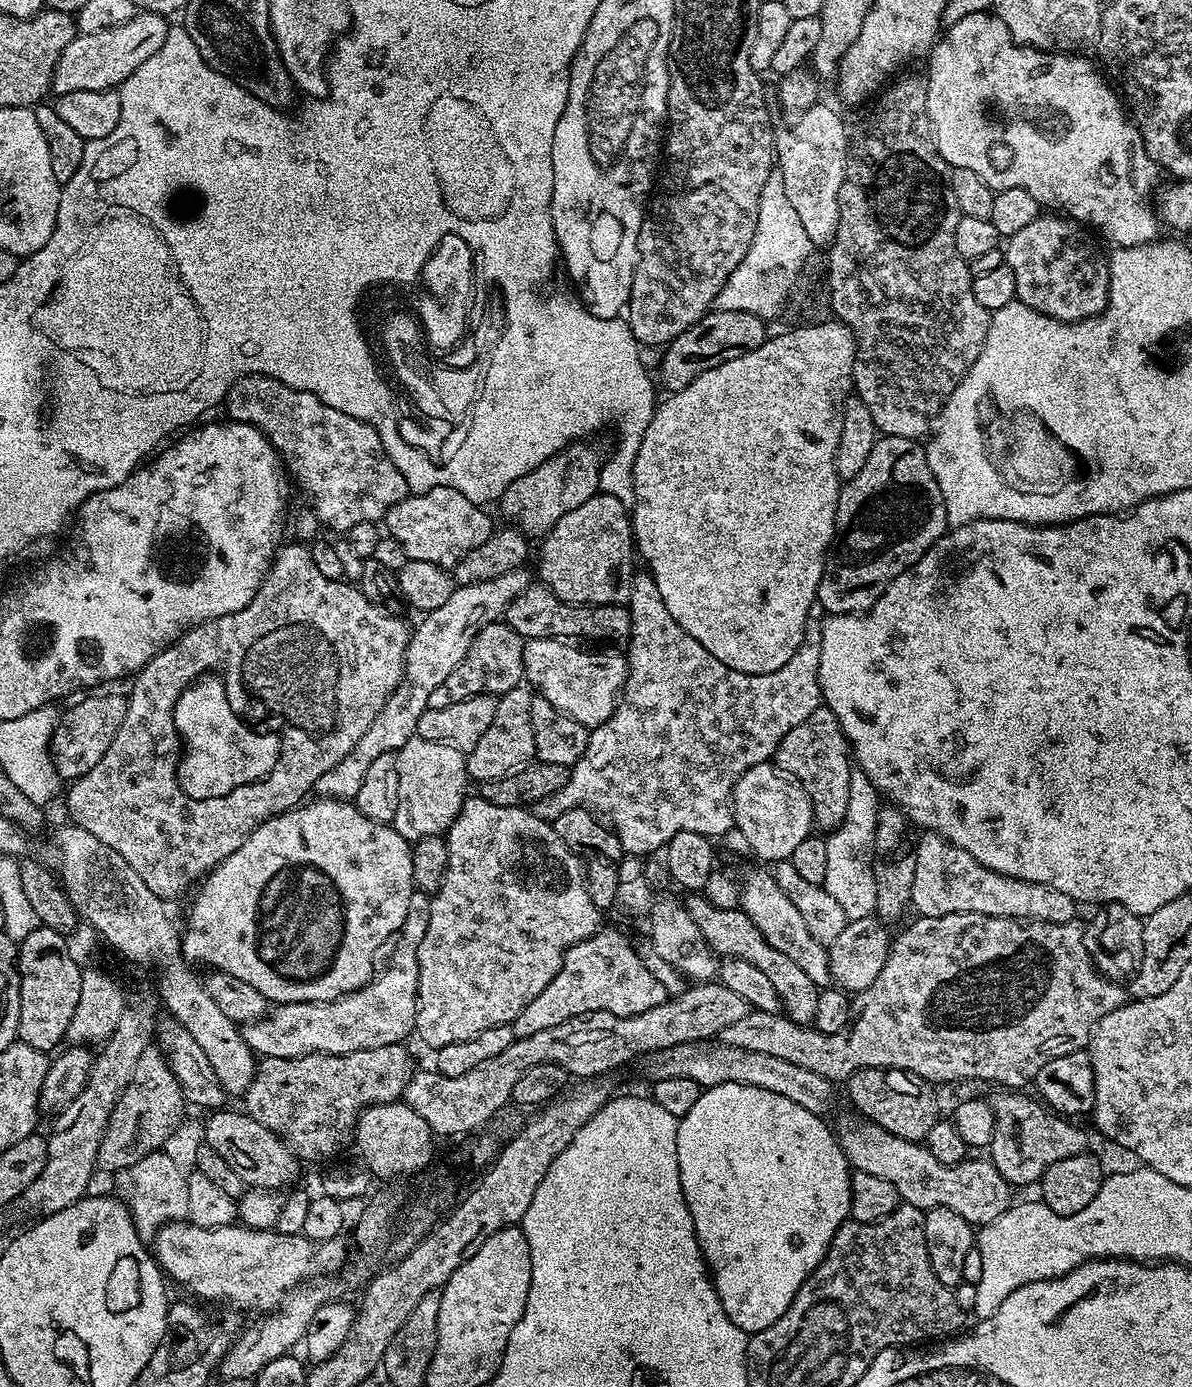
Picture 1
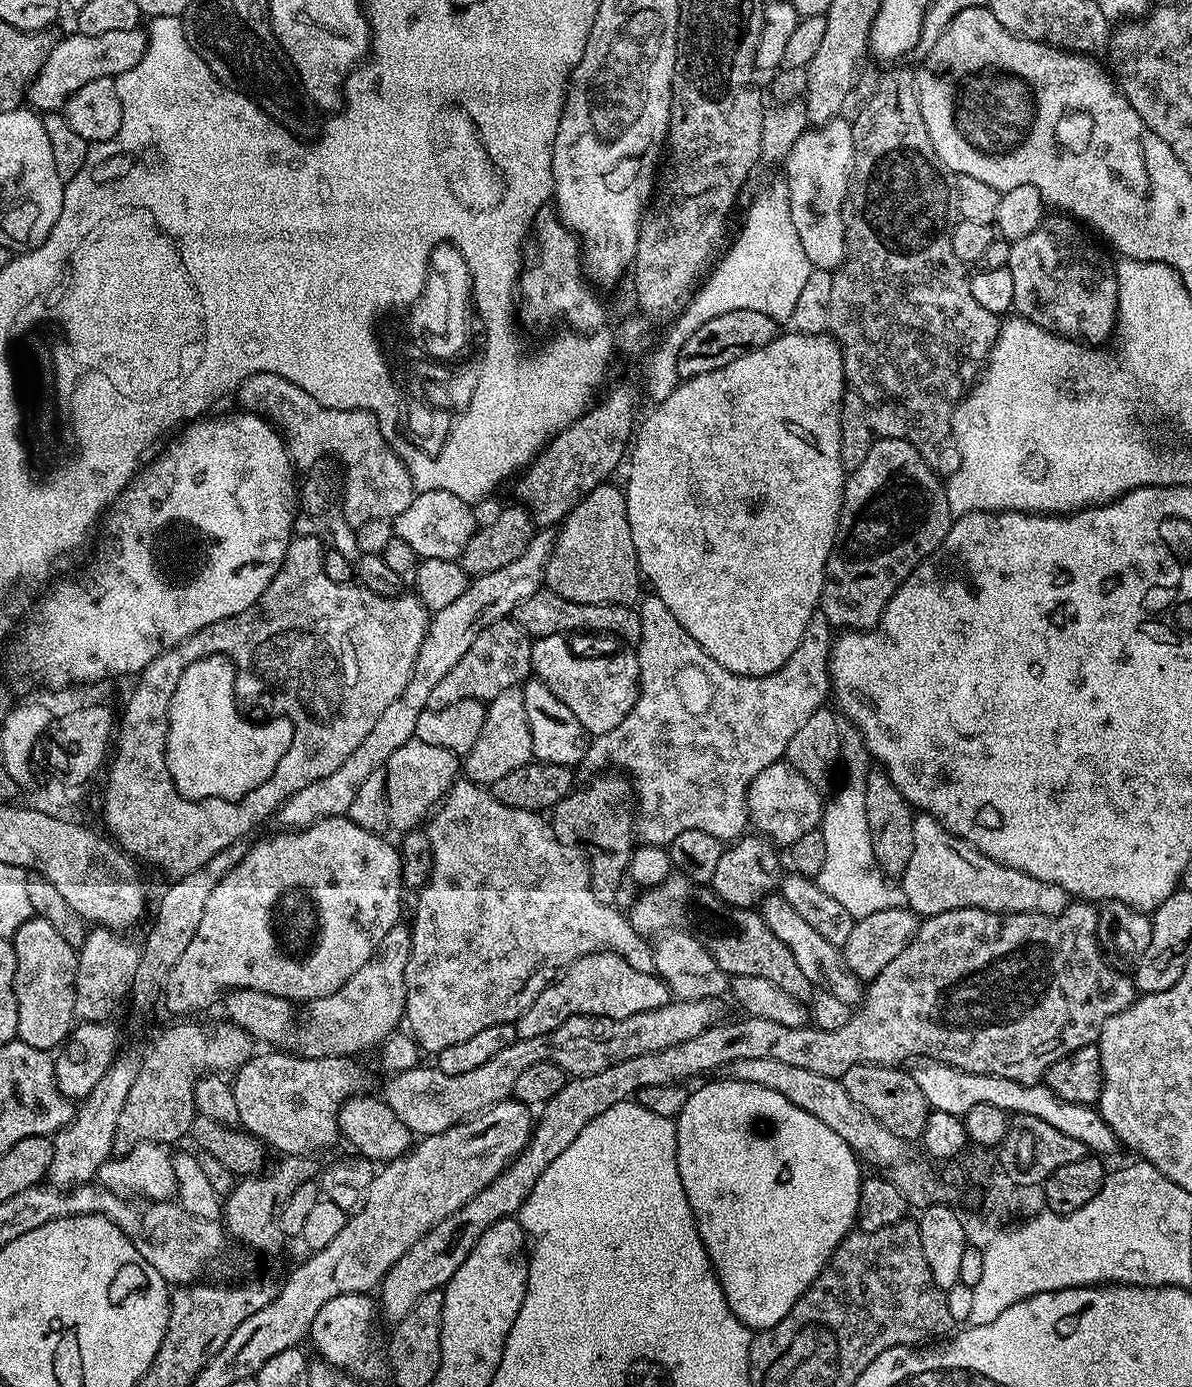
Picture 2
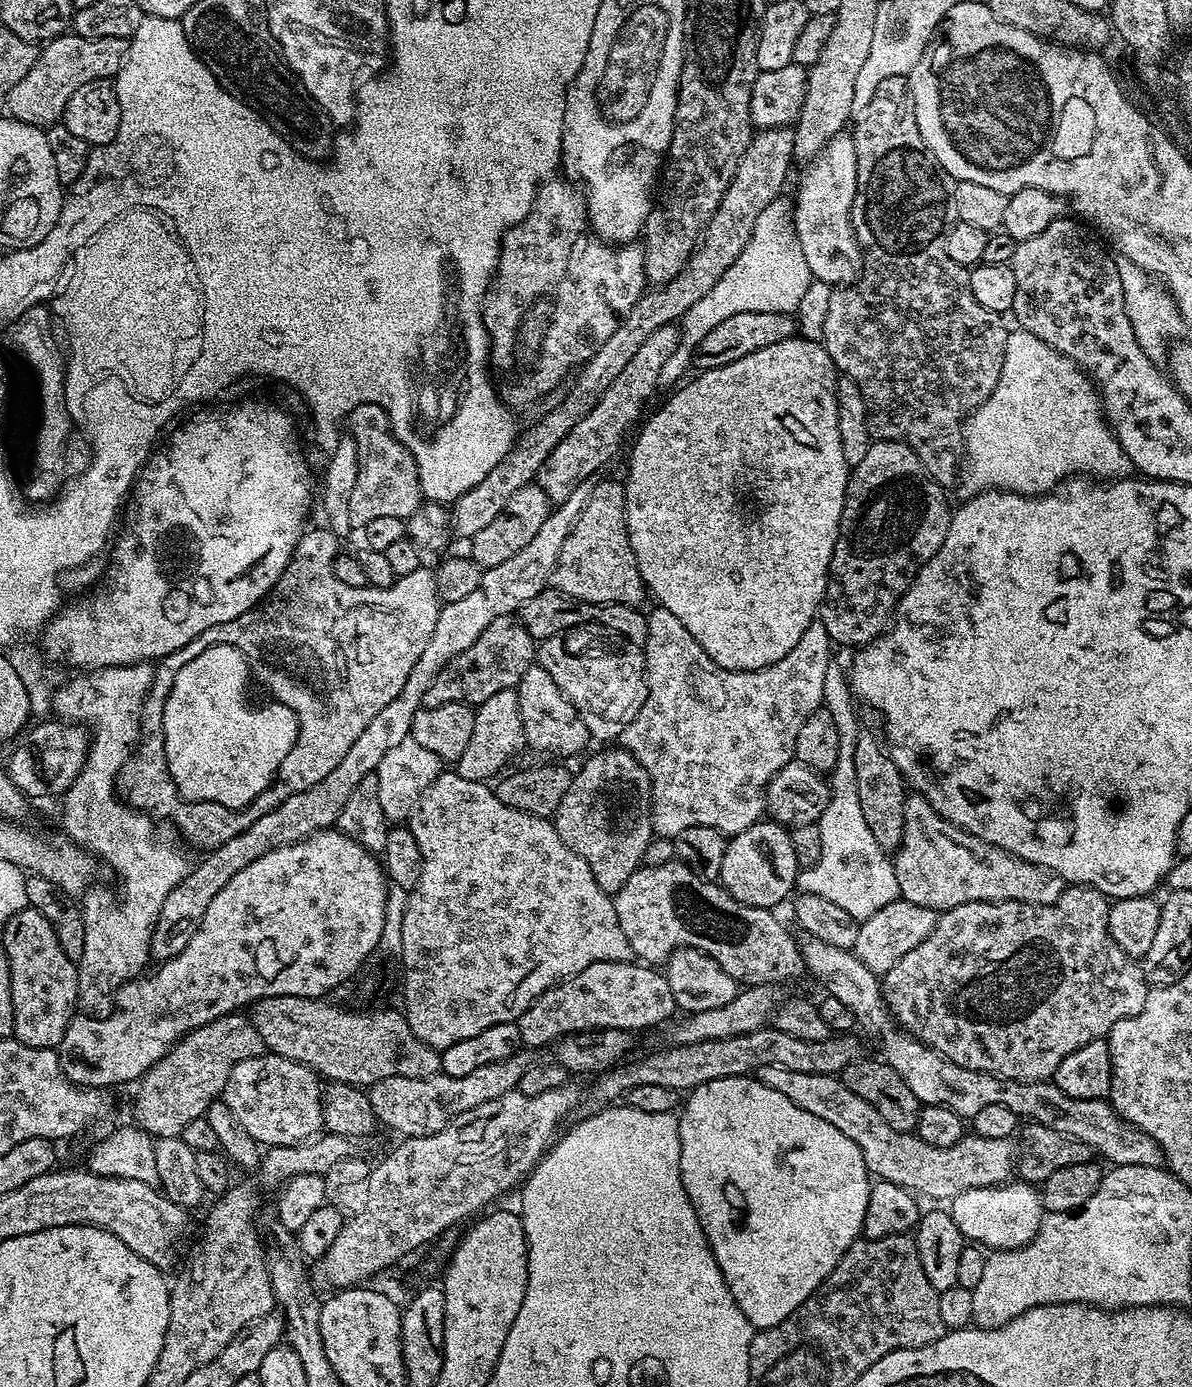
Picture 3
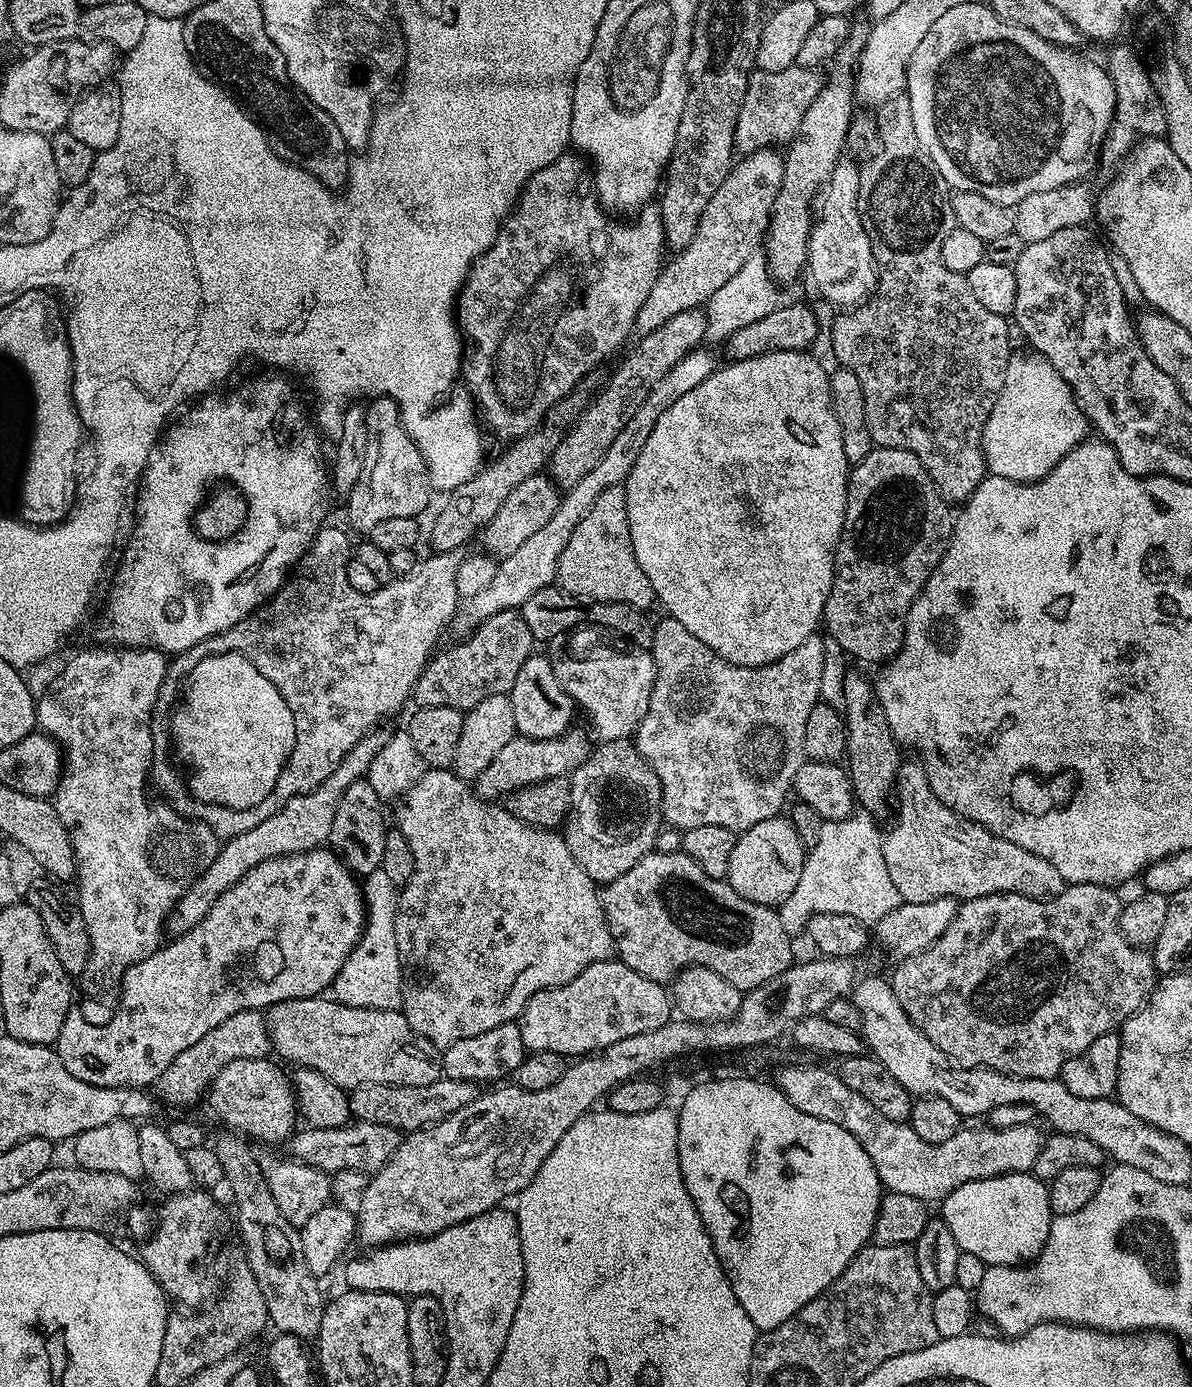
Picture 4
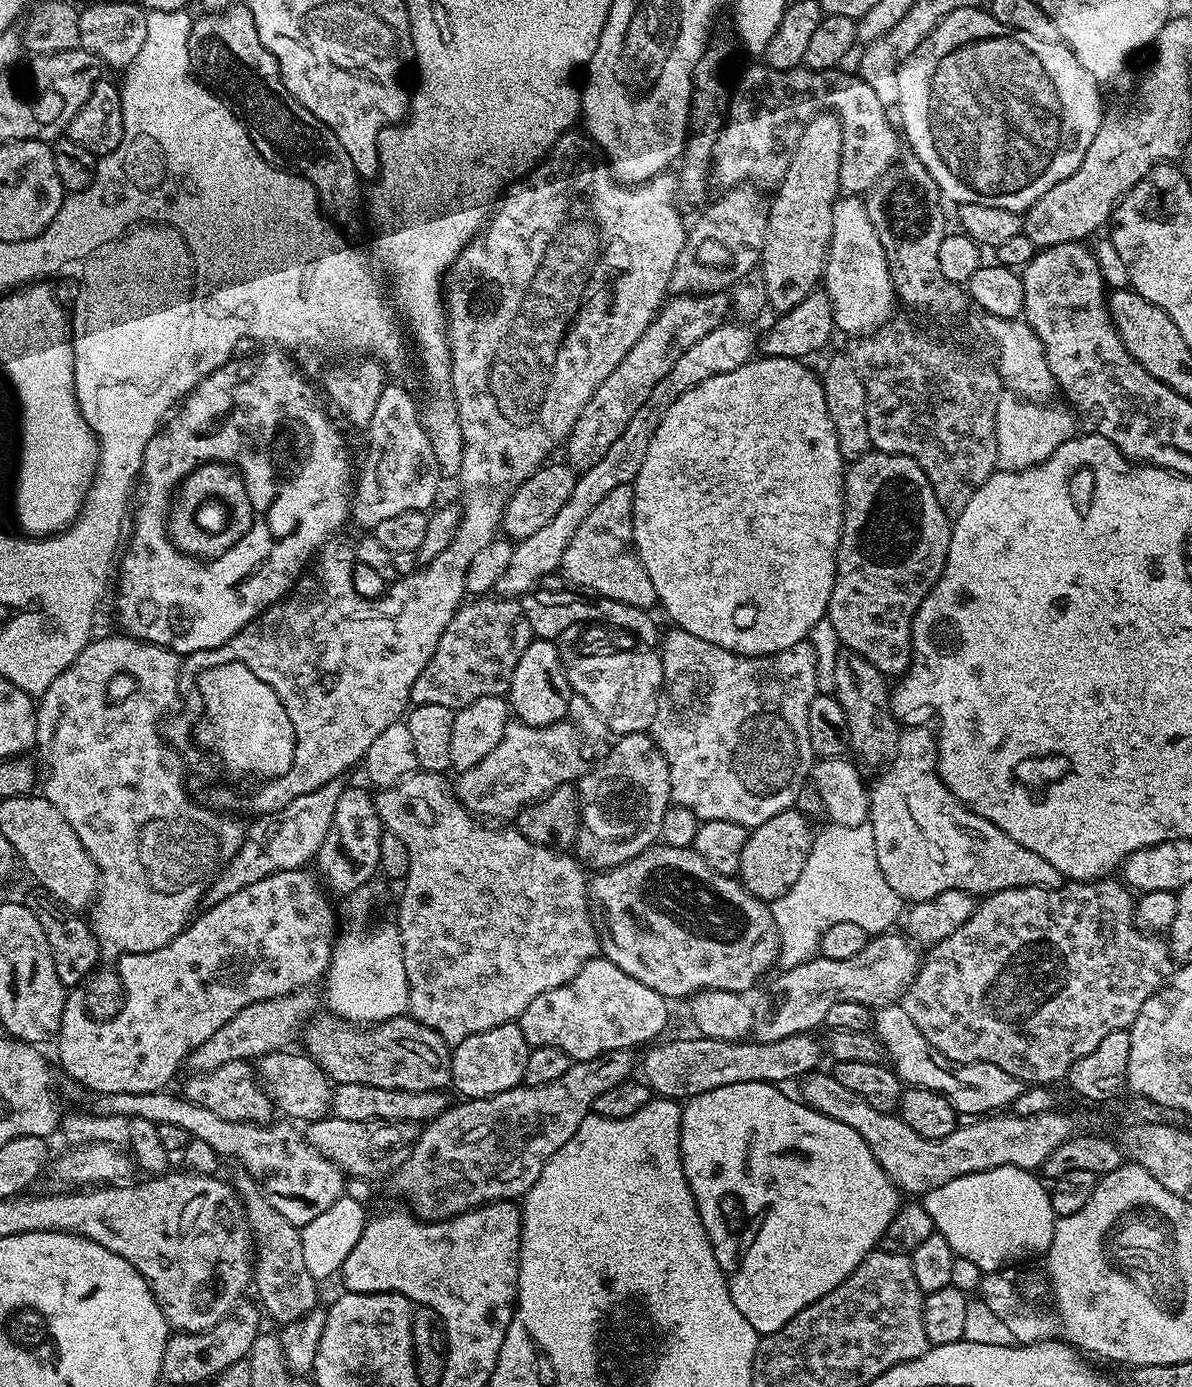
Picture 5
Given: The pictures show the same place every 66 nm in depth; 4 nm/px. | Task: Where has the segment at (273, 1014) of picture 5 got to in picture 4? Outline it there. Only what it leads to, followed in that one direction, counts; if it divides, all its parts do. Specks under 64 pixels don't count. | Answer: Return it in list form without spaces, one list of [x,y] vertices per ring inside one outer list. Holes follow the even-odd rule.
[[[255,1008],[242,1010],[238,1014],[230,1014],[226,1022],[214,1026],[210,1034],[198,1038],[198,1042],[194,1042],[190,1050],[182,1050],[182,1054],[178,1054],[178,1058],[174,1058],[170,1066],[166,1066],[166,1070],[156,1080],[154,1088],[163,1103],[165,1100],[176,1108],[188,1108],[191,1104],[205,1099],[216,1075],[226,1066],[230,1066],[230,1062],[242,1058],[263,1060],[271,1052],[272,1043],[268,1037],[265,1013]]]

